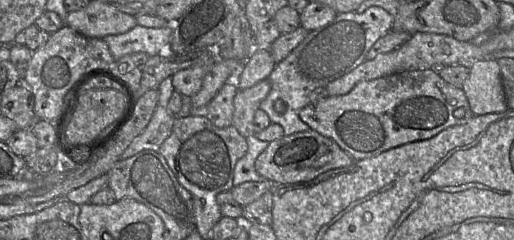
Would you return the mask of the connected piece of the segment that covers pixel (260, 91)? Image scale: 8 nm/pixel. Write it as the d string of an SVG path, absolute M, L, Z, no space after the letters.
M264 79L250 88L238 89L234 98L232 125L245 138L255 134L253 122L256 110L270 90L269 79Z

